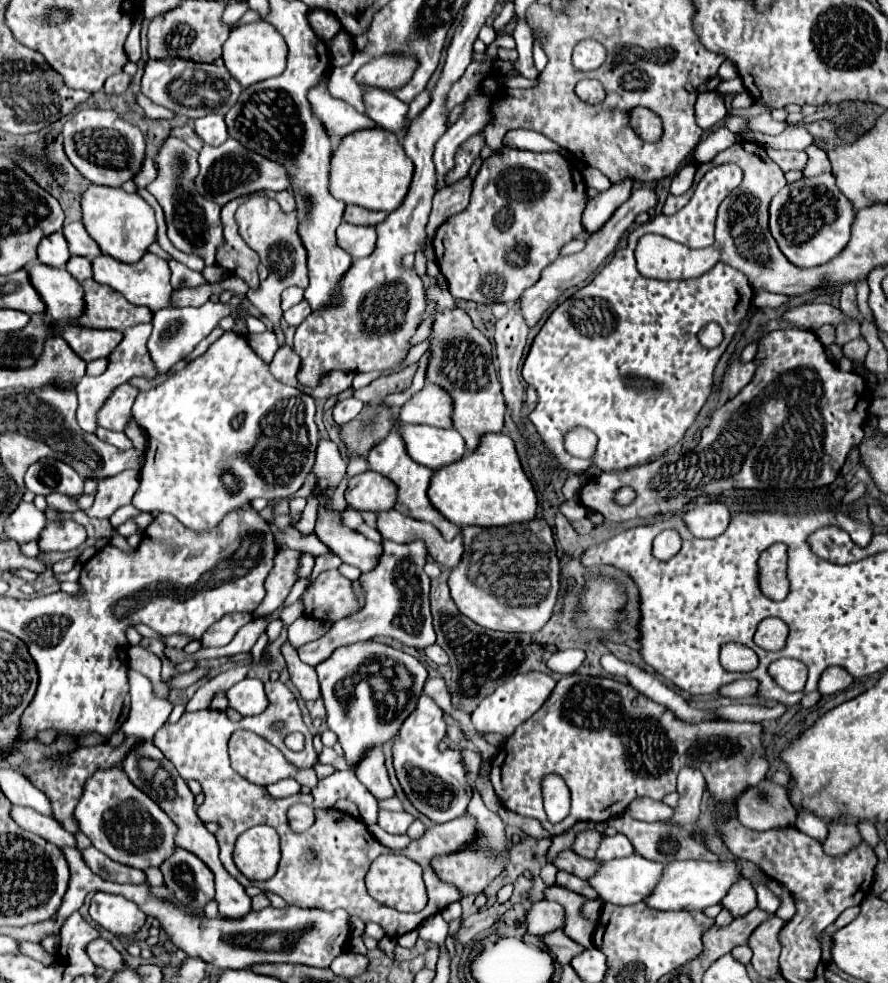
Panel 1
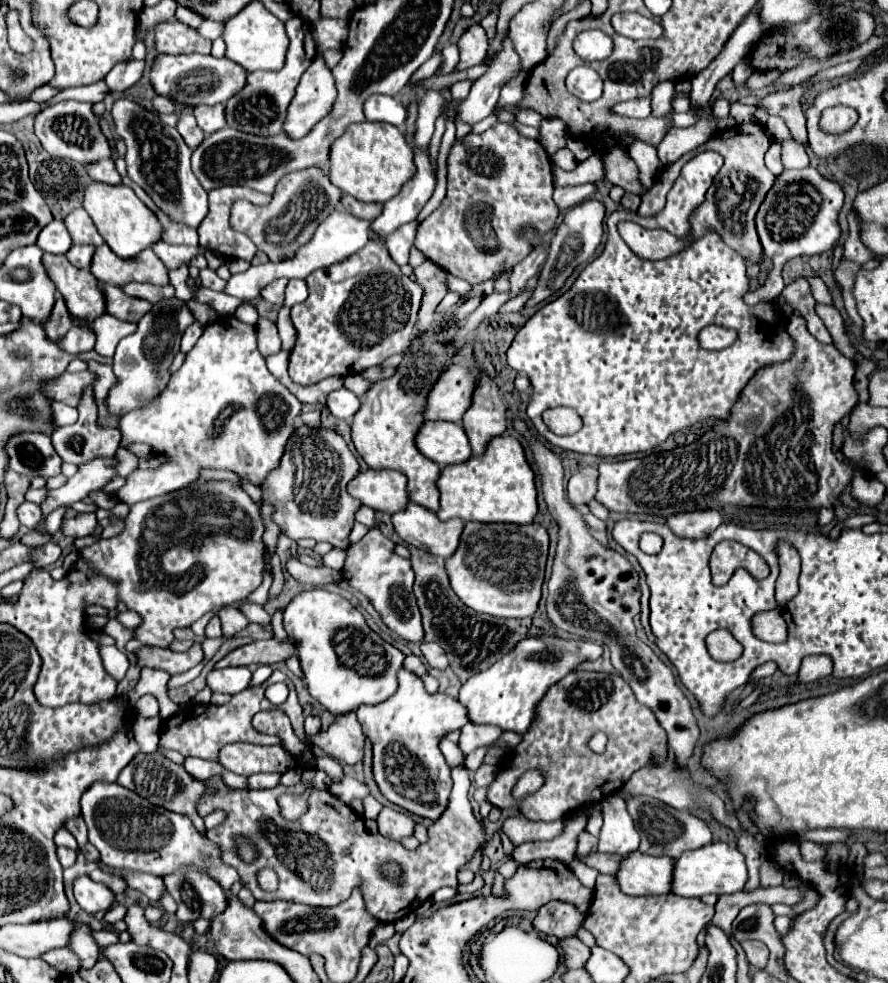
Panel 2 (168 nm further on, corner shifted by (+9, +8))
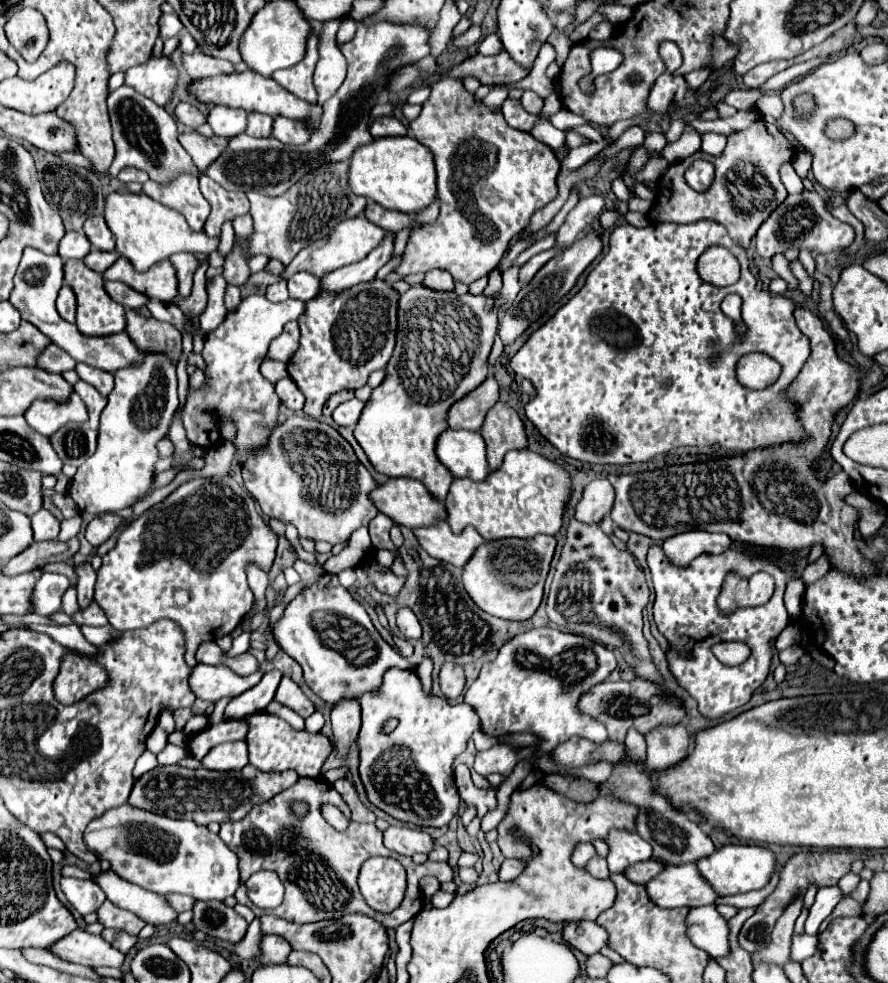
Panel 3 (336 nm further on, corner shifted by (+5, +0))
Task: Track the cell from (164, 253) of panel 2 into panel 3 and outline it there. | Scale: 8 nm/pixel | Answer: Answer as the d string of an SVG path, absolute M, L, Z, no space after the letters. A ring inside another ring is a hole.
M174 254L174 256L170 256L170 262L176 268L180 296L188 296L190 288L192 288L192 276L198 268L196 256L194 254Z

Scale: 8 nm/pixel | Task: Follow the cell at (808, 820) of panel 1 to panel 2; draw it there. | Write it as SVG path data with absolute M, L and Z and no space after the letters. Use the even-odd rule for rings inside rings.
M804 840L800 845L800 850L803 859L807 862L820 860L824 858L827 853L827 847L822 847L821 845L806 840Z

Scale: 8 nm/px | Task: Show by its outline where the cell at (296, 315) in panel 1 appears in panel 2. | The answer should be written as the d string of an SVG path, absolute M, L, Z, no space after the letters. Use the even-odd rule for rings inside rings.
M292 278L286 286L286 300L284 304L286 306L294 306L298 302L304 302L308 296L308 288L306 288L306 280L298 280L298 278Z

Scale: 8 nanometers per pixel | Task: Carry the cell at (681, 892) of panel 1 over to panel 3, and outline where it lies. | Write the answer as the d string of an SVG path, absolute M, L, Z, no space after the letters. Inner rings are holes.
M744 844L722 846L712 856L700 858L696 862L702 878L714 888L718 896L742 894L742 892L764 888L770 880L770 874L774 872L774 864L776 864L776 854L772 850L760 846L744 846Z

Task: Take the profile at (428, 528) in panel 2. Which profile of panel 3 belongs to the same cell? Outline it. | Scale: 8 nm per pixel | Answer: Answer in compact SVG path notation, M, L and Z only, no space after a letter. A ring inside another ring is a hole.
M438 520L426 528L414 528L414 536L432 558L454 566L464 566L476 546L484 542L480 534L472 530L472 526L464 528L460 534L452 534L450 526L444 520Z

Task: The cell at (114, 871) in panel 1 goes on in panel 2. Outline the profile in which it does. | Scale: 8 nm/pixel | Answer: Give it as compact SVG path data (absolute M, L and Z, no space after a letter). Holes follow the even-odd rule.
M98 862L98 864L100 864L102 870L108 870L108 872L114 872L114 874L124 876L126 882L128 882L132 888L140 890L140 892L142 892L144 896L148 896L152 902L158 902L158 900L168 892L162 878L156 878L156 876L150 876L150 874L136 874L136 872L132 872L132 874L124 874L124 872L118 872L118 870L112 870L112 868L104 866L102 862Z

